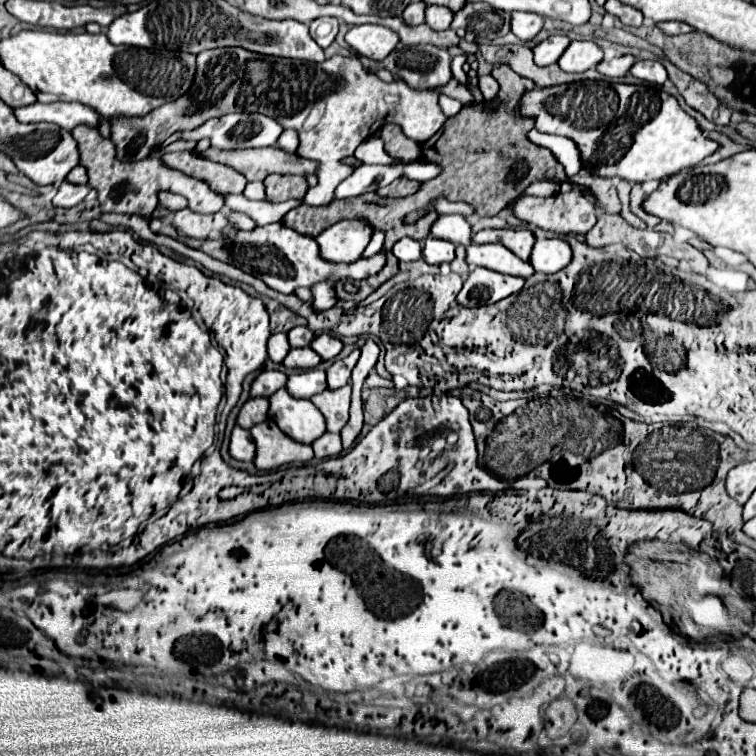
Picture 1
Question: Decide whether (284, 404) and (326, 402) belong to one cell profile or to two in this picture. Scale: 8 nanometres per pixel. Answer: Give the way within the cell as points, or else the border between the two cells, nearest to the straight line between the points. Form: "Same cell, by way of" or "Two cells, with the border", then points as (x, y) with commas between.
Two cells, with the border (310, 399), (318, 407), (320, 413), (324, 415), (327, 432)

